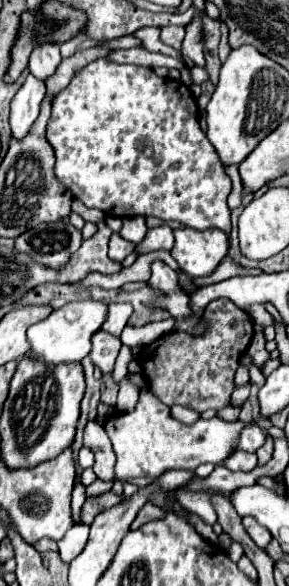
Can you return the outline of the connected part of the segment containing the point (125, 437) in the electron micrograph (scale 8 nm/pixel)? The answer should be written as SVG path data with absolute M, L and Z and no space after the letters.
M142 384L142 394L138 406L132 412L120 414L106 422L106 432L114 444L116 452L116 478L128 480L138 476L158 478L168 470L196 470L198 464L210 462L214 466L222 464L232 450L238 448L238 438L248 422L224 422L220 418L196 420L194 424L182 424L170 416L166 404L162 404L148 388Z

